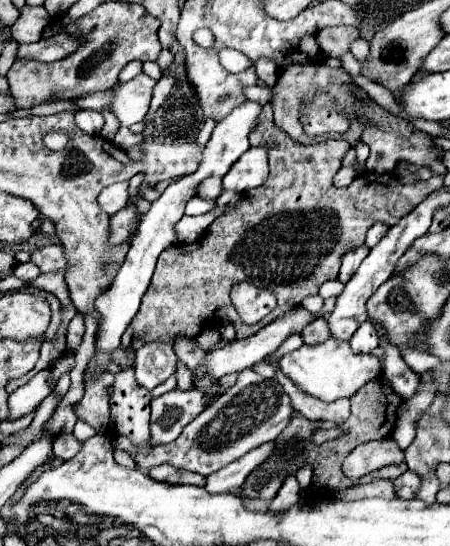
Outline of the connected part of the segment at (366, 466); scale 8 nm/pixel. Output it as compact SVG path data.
M392 437L368 441L364 445L358 445L344 461L342 469L350 479L358 479L362 475L372 473L374 469L380 469L384 465L396 465L404 461L402 449L396 445Z

